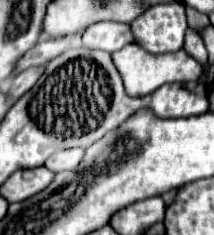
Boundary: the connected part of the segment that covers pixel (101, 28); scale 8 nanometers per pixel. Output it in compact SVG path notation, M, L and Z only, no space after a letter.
M97 22L91 24L83 34L83 44L87 48L97 48L105 52L115 52L125 44L133 42L129 24L121 22Z

